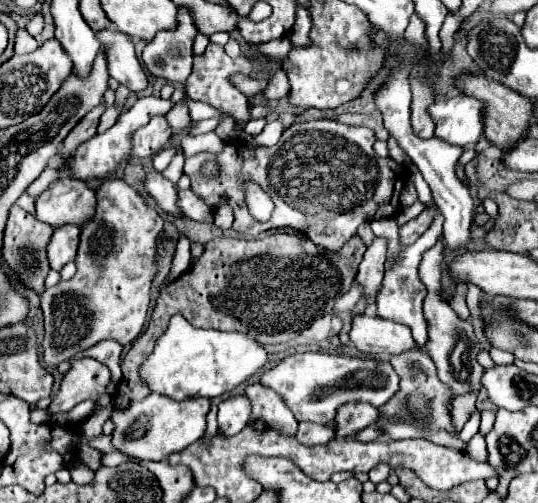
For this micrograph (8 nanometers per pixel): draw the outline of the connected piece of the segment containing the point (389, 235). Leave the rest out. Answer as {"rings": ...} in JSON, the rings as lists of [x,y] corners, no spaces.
{"rings":[[[437,214],[433,218],[433,224],[431,228],[413,244],[409,246],[403,246],[399,242],[399,226],[395,226],[395,222],[391,222],[389,218],[387,220],[377,220],[377,222],[371,222],[371,228],[375,232],[375,236],[379,238],[385,238],[387,240],[387,260],[385,260],[385,278],[383,278],[383,284],[377,292],[377,316],[391,320],[400,324],[407,324],[411,326],[411,332],[413,332],[413,338],[415,340],[423,340],[427,342],[427,320],[423,316],[423,298],[427,294],[427,290],[423,288],[419,276],[417,276],[417,266],[419,266],[419,258],[421,254],[431,248],[439,234],[443,232],[443,216]]]}

